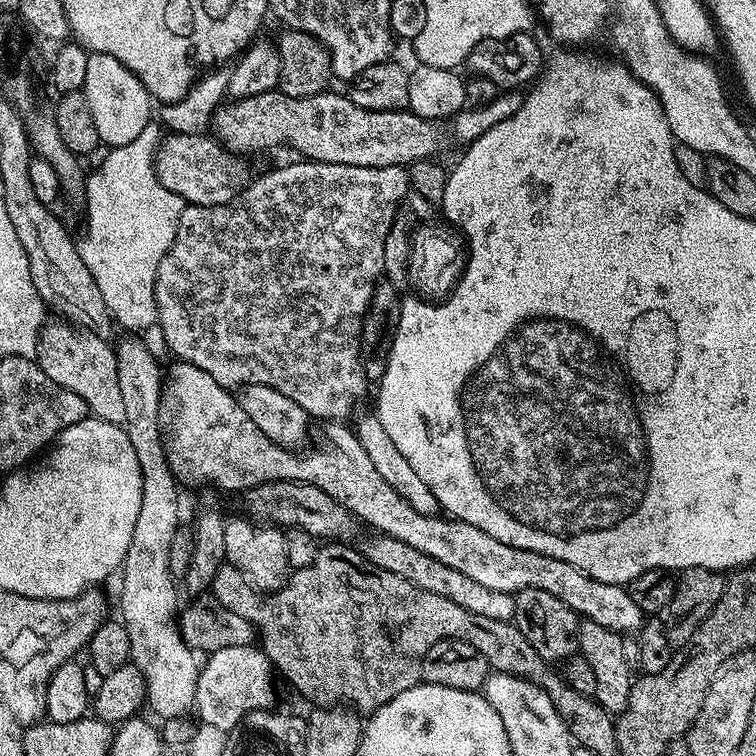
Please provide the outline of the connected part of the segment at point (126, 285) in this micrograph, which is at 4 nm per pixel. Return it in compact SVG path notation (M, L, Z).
M149 122L142 134L134 142L129 142L121 148L113 148L108 152L109 156L97 166L93 172L89 171L86 176L86 183L82 193L82 201L84 200L84 237L79 237L78 247L80 249L80 257L82 262L86 262L86 270L90 270L90 274L94 274L94 282L98 282L98 290L102 290L104 301L108 307L109 313L117 325L120 324L124 328L129 328L129 333L136 334L139 328L148 328L157 323L156 319L156 295L154 294L154 286L156 285L156 271L158 270L158 262L162 262L162 258L166 254L166 250L170 250L170 246L174 242L174 234L178 230L178 218L182 218L182 210L186 207L184 200L178 194L174 194L170 190L166 190L166 186L162 186L162 182L158 182L158 174L156 173L156 148L160 145L162 139L162 128L159 123Z

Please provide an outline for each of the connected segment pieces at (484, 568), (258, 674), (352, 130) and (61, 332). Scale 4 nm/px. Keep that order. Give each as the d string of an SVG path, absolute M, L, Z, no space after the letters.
M183 362L173 365L169 372L167 369L162 384L162 424L166 429L168 466L181 485L213 484L224 492L240 494L259 484L279 480L313 484L343 504L357 521L364 523L365 520L379 533L398 538L416 550L422 550L422 554L446 562L446 566L454 570L462 570L462 574L490 590L515 594L527 588L541 588L554 594L554 598L562 598L577 616L598 622L600 626L606 626L606 630L636 634L643 626L646 614L638 610L627 587L598 582L570 562L534 550L506 546L506 542L490 538L486 530L478 530L478 526L470 526L461 520L440 514L418 514L418 510L414 510L414 506L410 506L410 502L406 502L406 498L374 470L370 454L362 450L362 442L358 442L355 431L347 423L329 423L324 432L328 441L321 448L312 448L309 452L283 448L270 442L270 438L246 418L246 410L242 410L239 399L229 389L214 382L206 370Z
M226 646L203 661L200 677L196 682L196 700L216 700L216 724L227 734L250 712L264 710L272 700L274 669L267 654L259 647Z
M275 90L254 97L242 97L224 102L213 113L210 132L222 147L233 154L264 152L285 144L297 152L297 157L327 164L346 166L407 166L435 157L455 144L473 144L486 130L506 122L522 106L524 96L516 90L501 91L494 102L465 106L451 119L428 119L401 110L379 112L362 110L349 96L325 90L306 98L290 98Z
M67 322L45 323L40 334L40 345L36 348L35 359L40 369L58 386L78 394L86 402L89 413L95 419L111 424L123 425L126 406L118 387L118 366L113 345L103 336L95 336Z

